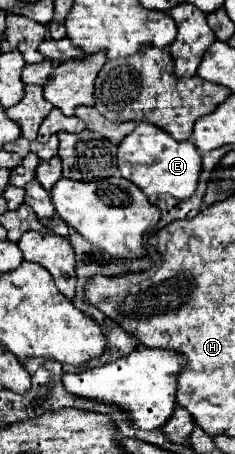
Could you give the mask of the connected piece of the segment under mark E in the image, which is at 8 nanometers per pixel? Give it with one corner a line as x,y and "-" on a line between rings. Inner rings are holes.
140,122
118,146
118,170
122,178
134,182
146,196
170,194
178,200
188,200
198,186
202,160
190,140
178,142
162,128
150,122

